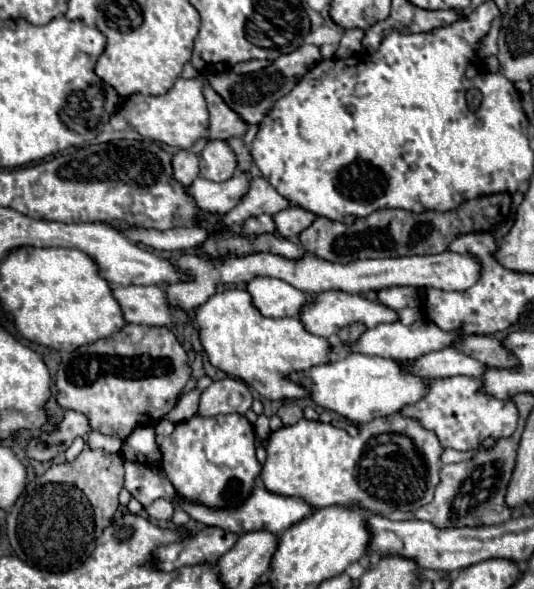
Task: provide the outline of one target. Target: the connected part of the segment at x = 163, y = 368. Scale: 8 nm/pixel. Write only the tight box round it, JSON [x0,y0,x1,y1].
[56,324,192,440]

